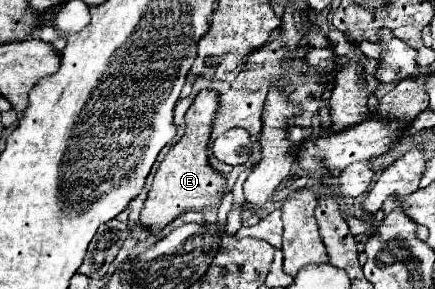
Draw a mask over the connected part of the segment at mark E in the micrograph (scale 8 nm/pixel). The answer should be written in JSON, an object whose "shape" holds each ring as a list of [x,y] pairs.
{"shape":[[[202,90],[190,110],[186,112],[186,132],[184,136],[168,150],[166,158],[160,162],[144,208],[140,212],[140,224],[146,230],[158,232],[168,226],[174,218],[190,210],[206,210],[218,206],[226,194],[226,182],[220,172],[208,164],[208,136],[212,128],[212,118],[218,108],[218,94],[214,90]]]}

